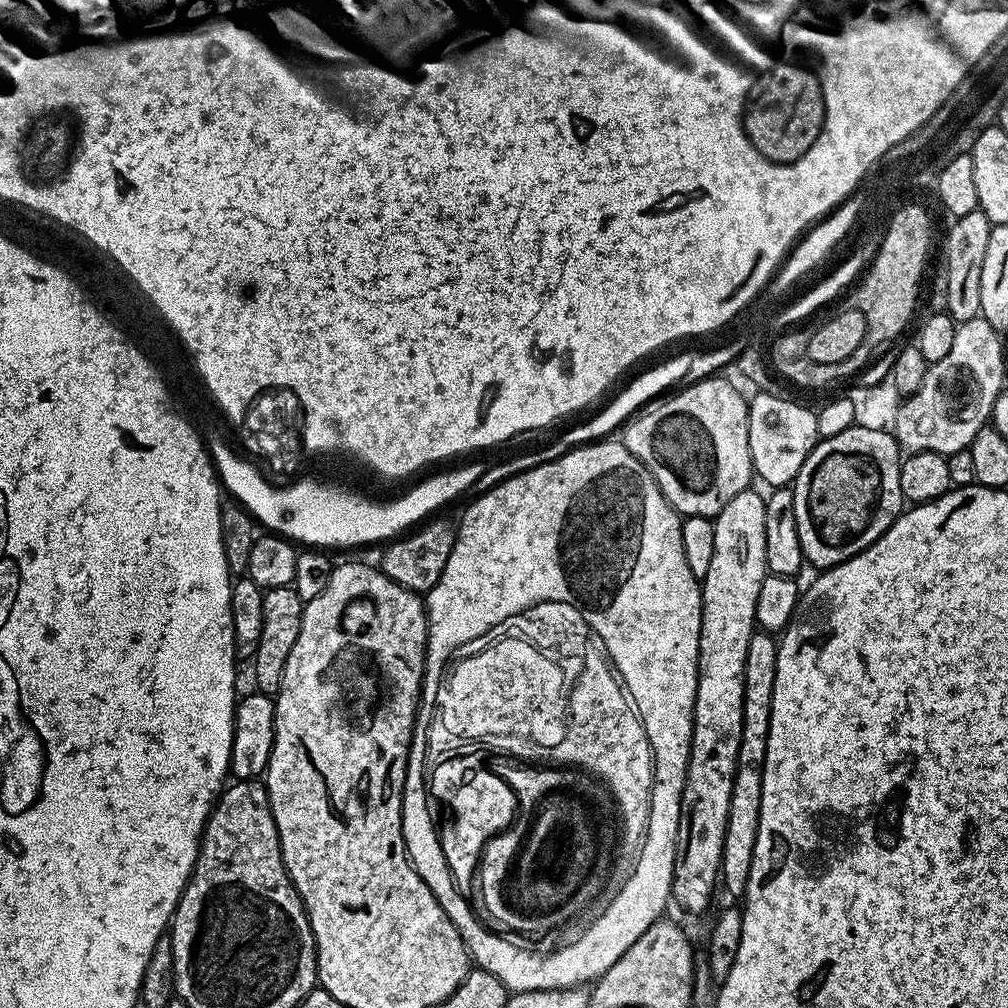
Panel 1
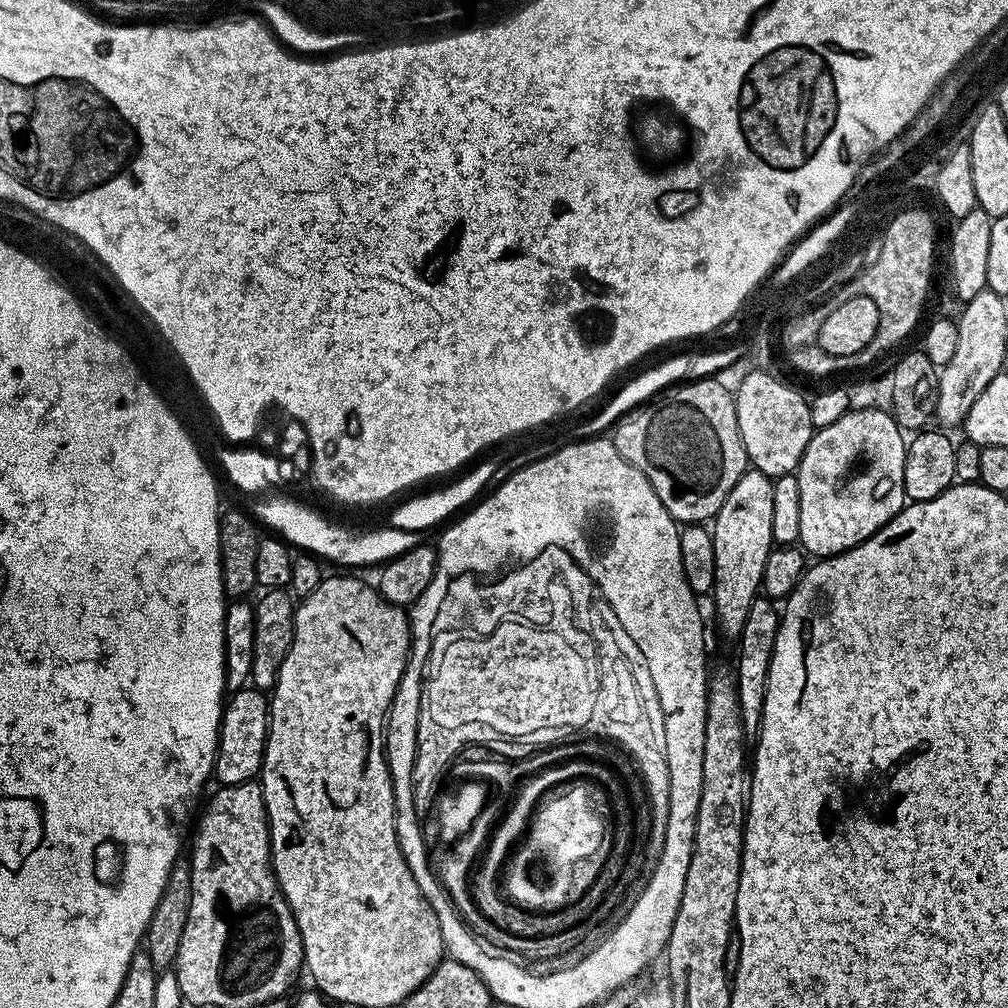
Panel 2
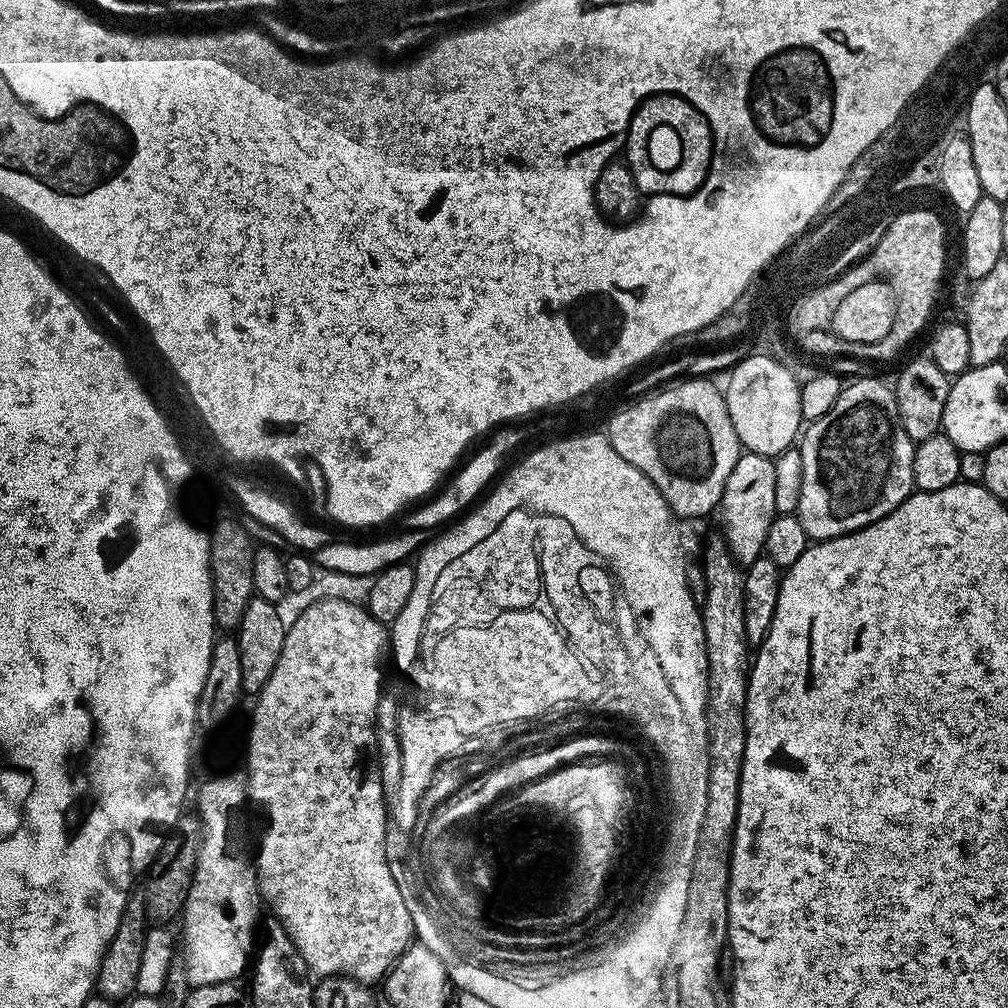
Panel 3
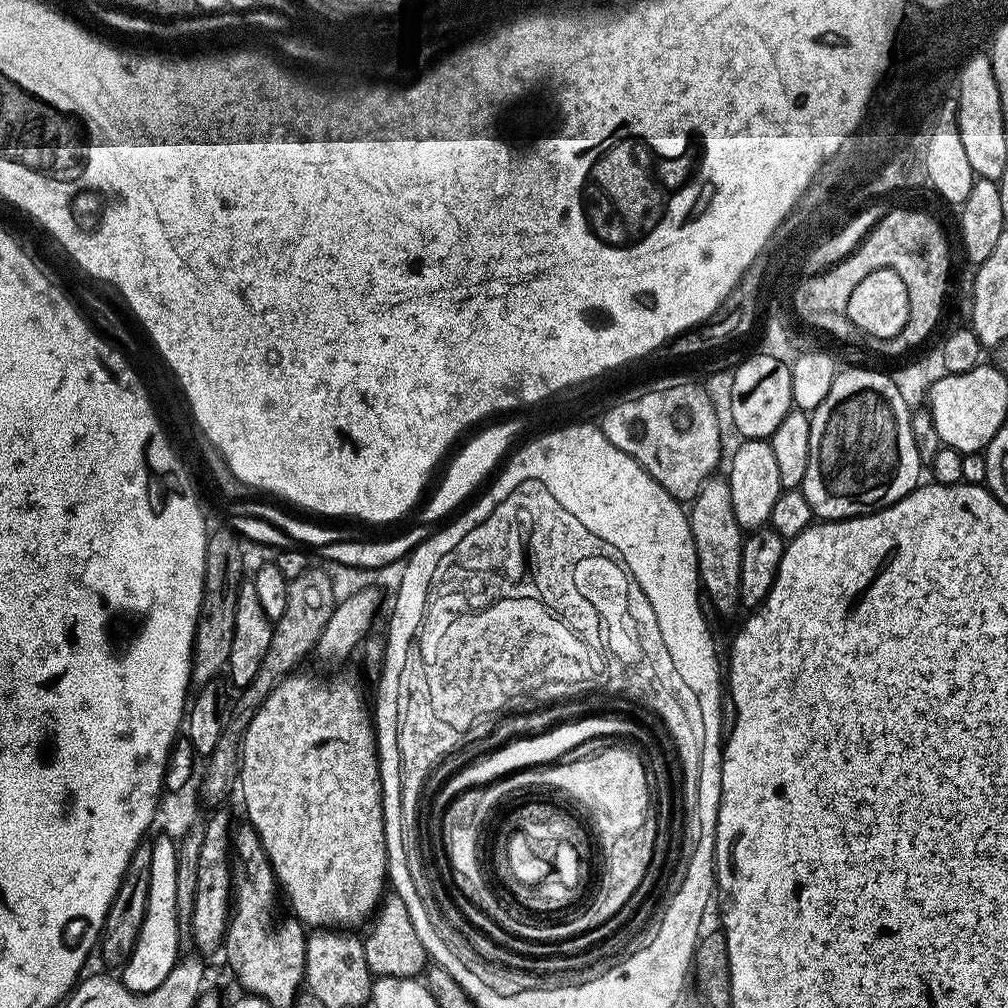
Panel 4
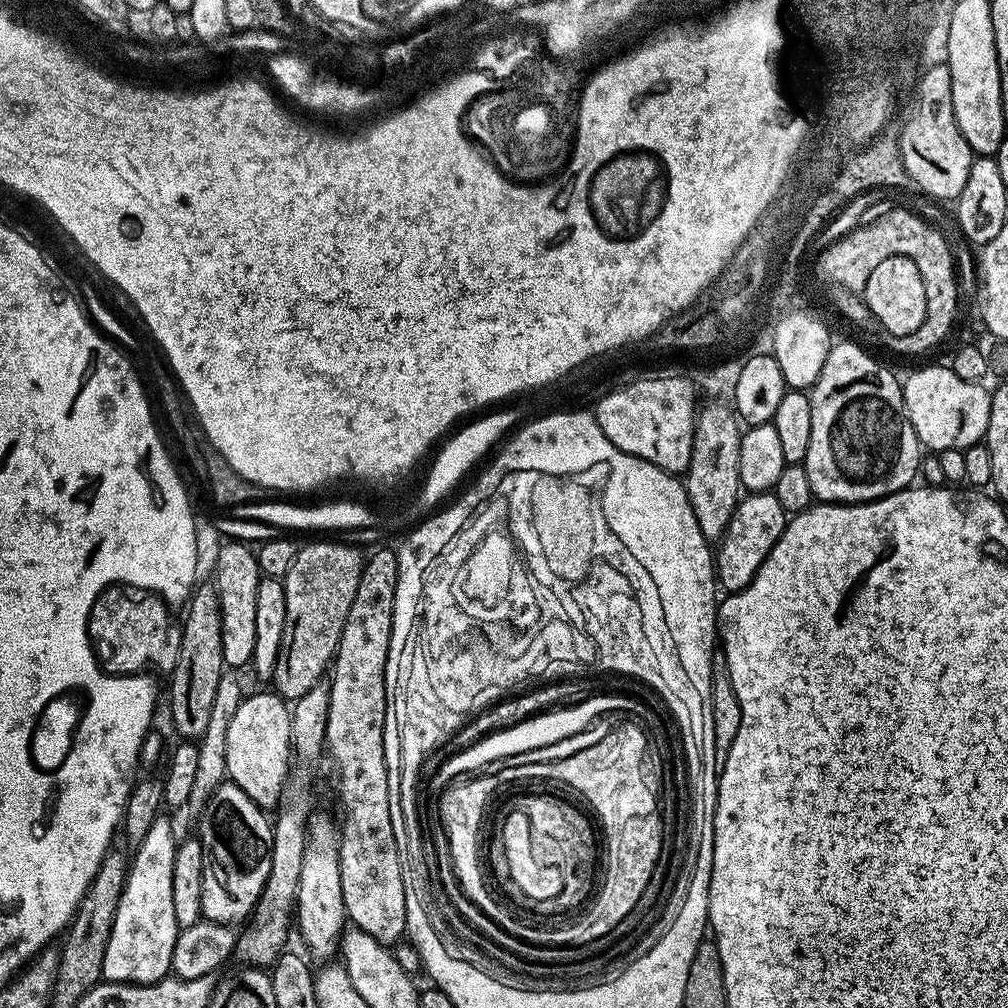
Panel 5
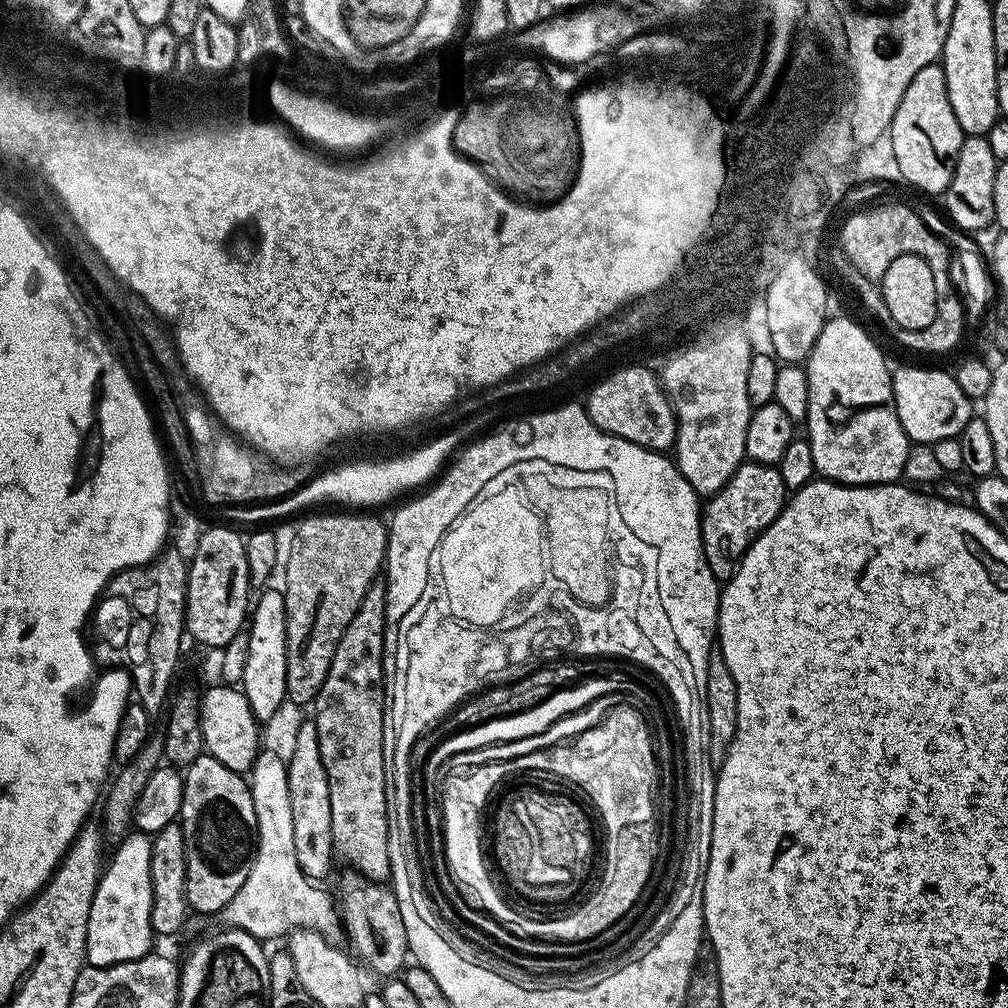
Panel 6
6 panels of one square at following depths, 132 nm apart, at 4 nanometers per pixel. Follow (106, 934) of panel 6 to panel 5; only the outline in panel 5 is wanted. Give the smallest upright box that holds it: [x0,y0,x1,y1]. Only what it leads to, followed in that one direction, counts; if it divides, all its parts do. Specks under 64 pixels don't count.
[102,816,181,984]

